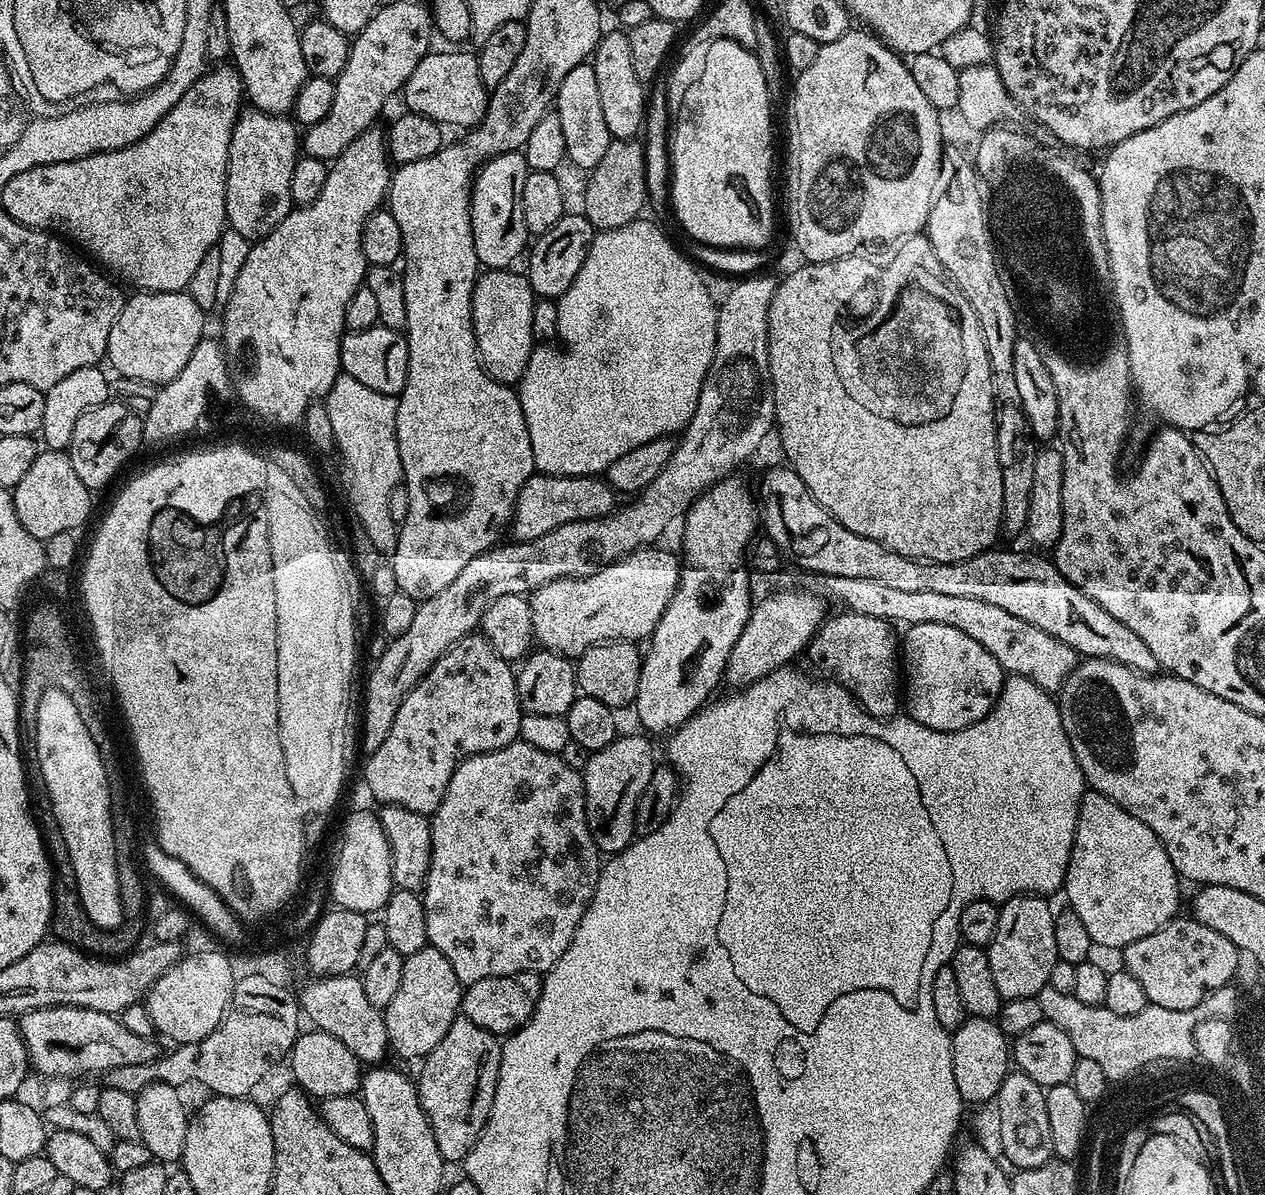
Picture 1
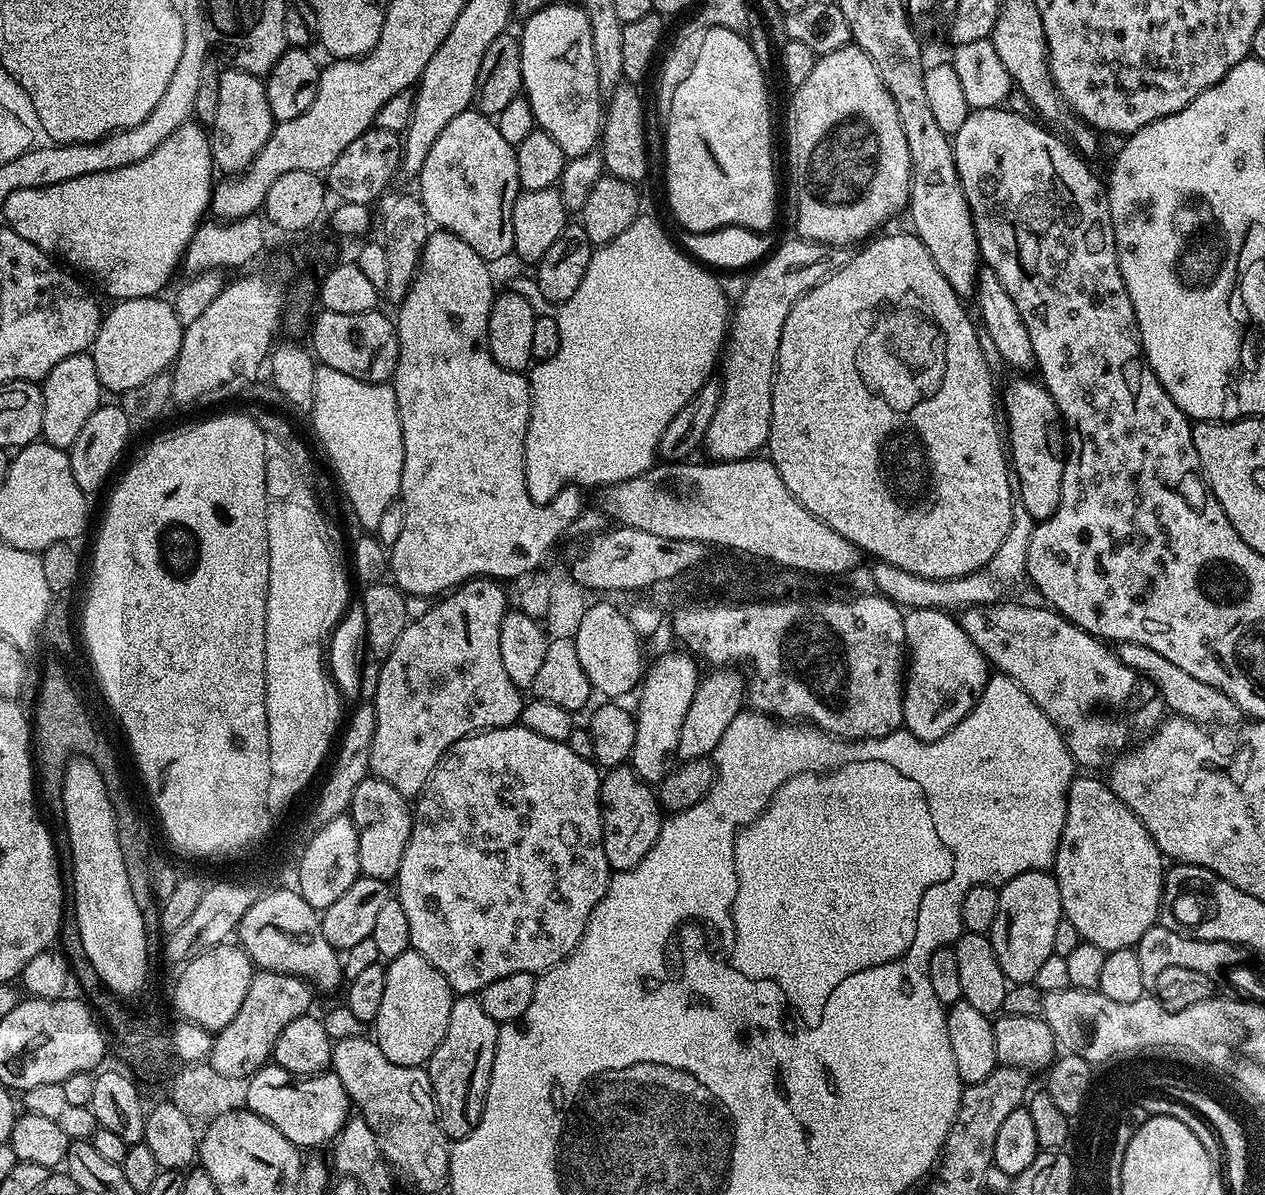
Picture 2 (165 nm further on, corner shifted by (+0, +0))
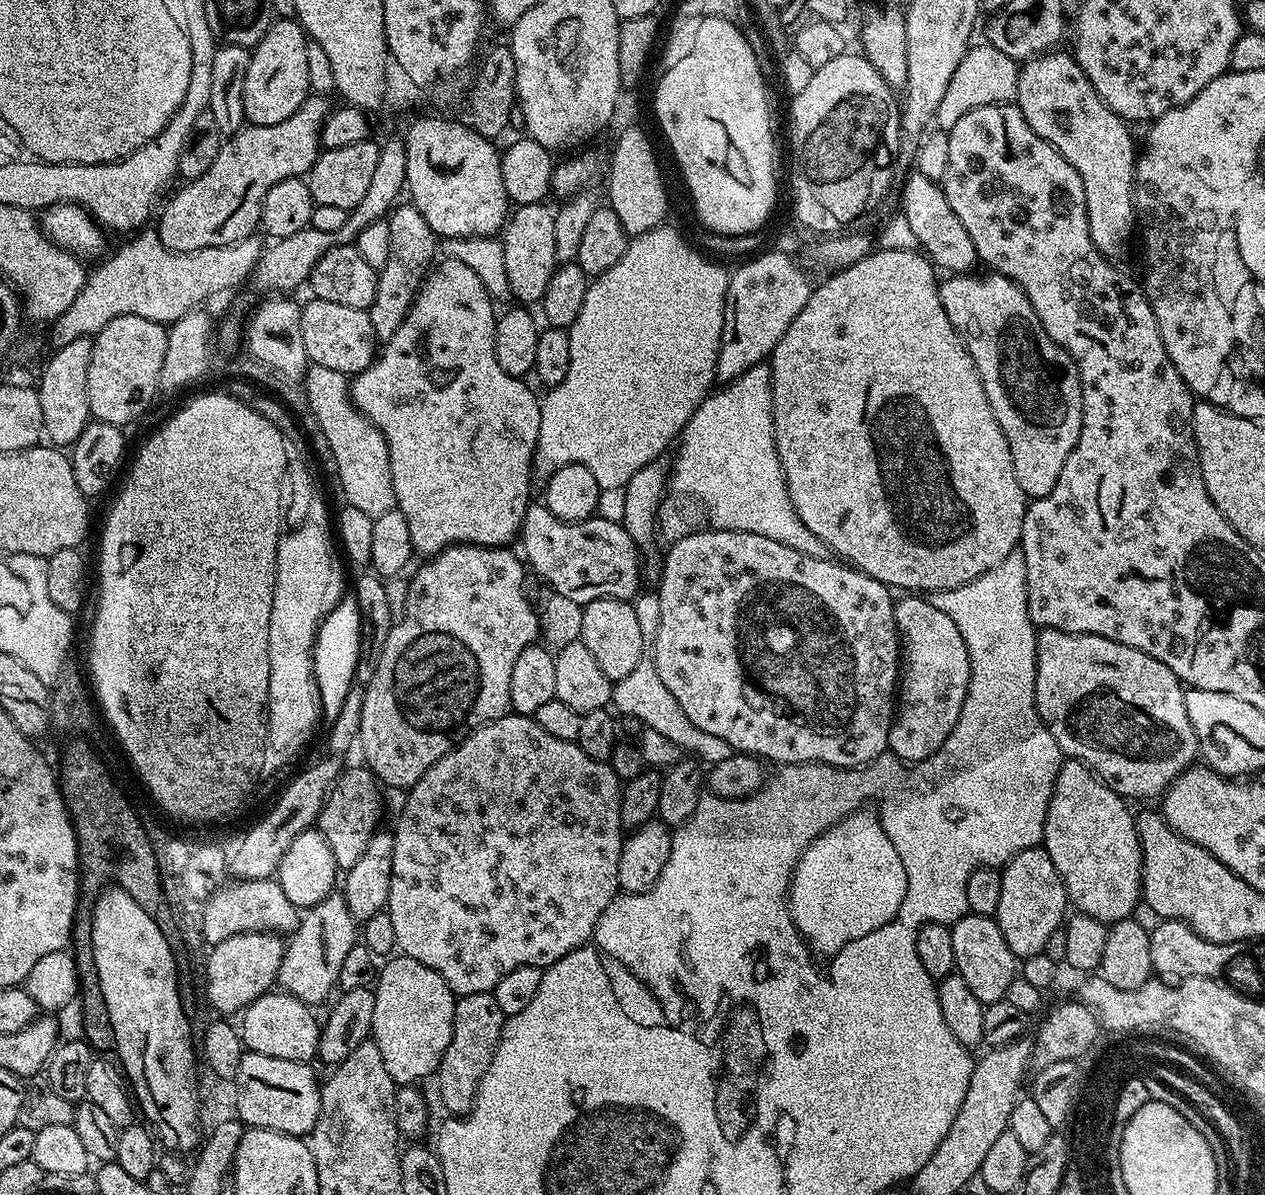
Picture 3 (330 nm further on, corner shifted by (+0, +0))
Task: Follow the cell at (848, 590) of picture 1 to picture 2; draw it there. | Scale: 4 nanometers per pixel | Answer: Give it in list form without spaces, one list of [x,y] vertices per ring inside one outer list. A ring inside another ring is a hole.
[[[1004,603],[976,604],[963,609],[958,616],[962,630],[966,630],[970,642],[978,646],[985,660],[997,673],[1018,682],[1018,686],[1022,686],[1022,690],[1034,698],[1042,714],[1046,714],[1046,718],[1050,718],[1050,722],[1054,722],[1056,729],[1064,735],[1072,759],[1081,769],[1096,770],[1092,768],[1111,765],[1129,745],[1145,739],[1160,725],[1166,712],[1163,703],[1156,698],[1145,704],[1136,701],[1138,673],[1119,660],[1105,641],[1082,631],[1065,616],[1047,606],[1035,608],[1032,604]]]

